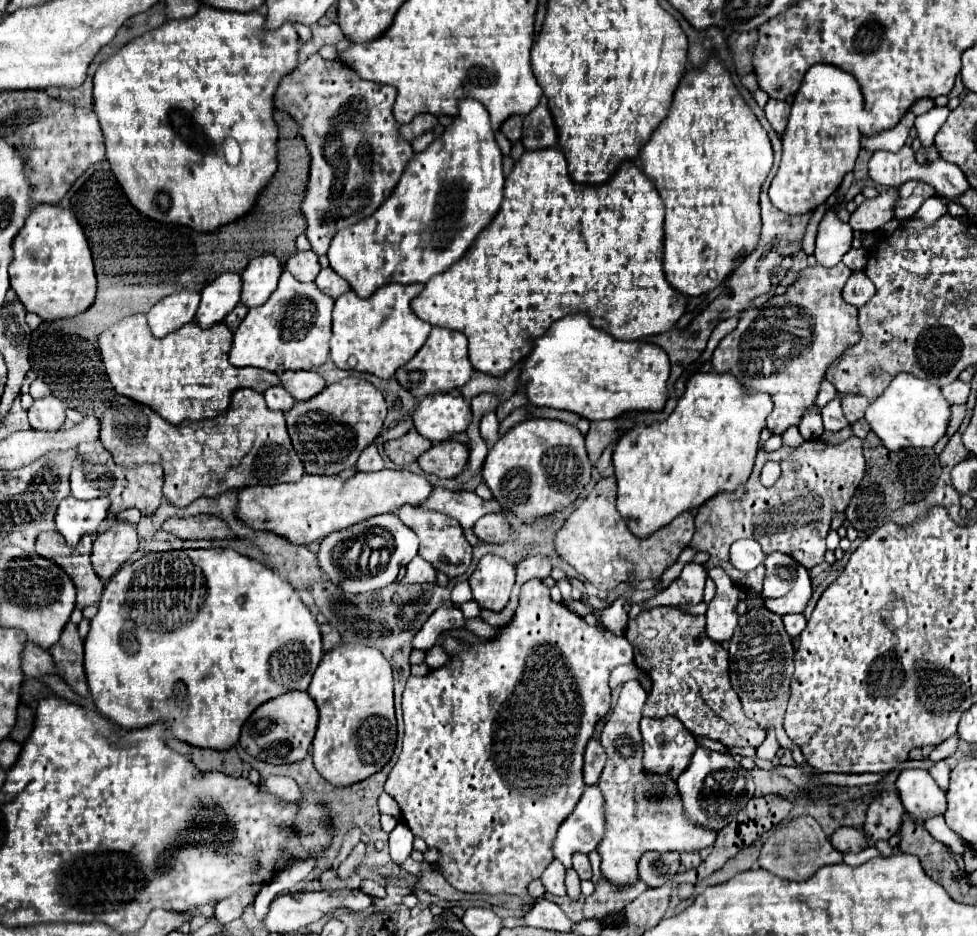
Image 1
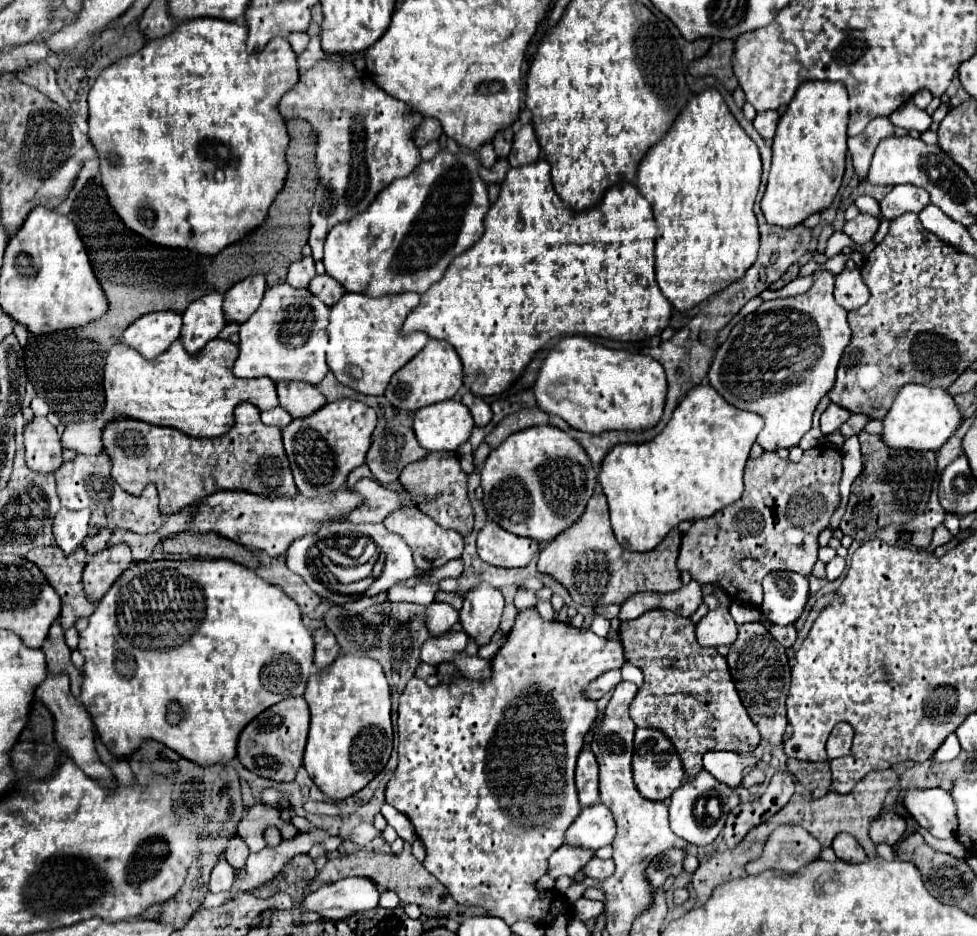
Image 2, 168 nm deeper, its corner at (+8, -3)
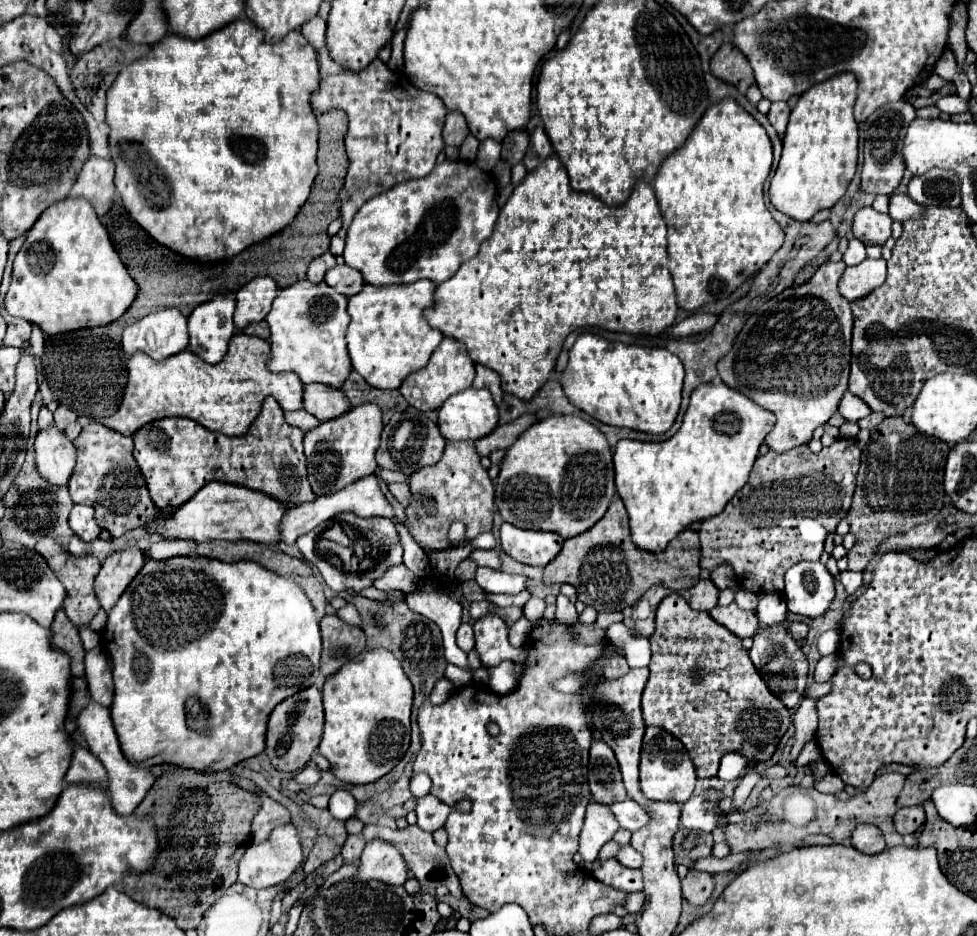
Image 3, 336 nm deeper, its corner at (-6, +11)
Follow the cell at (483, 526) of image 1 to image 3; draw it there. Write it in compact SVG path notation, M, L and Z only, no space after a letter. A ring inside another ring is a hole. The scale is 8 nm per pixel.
M508 523L500 527L502 551L526 565L548 565L562 549L562 543L564 539L556 533L520 529Z

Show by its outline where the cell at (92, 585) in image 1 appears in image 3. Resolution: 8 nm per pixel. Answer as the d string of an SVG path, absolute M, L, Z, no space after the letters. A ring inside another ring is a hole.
M42 537L38 543L36 543L36 551L48 561L50 569L56 573L56 577L64 583L66 587L66 601L64 601L64 611L66 615L70 617L70 621L80 627L80 625L86 625L90 623L90 619L98 613L100 609L100 603L98 603L98 597L92 589L92 581L94 577L98 575L100 571L100 561L96 555L84 555L84 557L74 557L72 553L68 553L64 549L62 543L58 543L54 537Z

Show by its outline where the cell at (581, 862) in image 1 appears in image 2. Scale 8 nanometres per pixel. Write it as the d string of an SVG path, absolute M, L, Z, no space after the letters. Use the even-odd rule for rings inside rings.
M594 857L594 859L590 859L590 863L582 871L586 873L586 877L602 881L602 879L606 879L606 877L610 877L614 873L614 861L612 859L602 861L602 859Z

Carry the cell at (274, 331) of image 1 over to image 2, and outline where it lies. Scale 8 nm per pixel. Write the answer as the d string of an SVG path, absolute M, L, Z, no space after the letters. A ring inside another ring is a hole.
M280 283L270 287L264 293L264 299L258 307L258 311L240 325L240 355L234 363L234 375L236 377L246 377L246 379L258 379L258 377L270 377L272 381L302 381L310 385L318 385L326 373L326 345L328 345L328 315L330 309L314 297L308 289L294 289L288 283Z

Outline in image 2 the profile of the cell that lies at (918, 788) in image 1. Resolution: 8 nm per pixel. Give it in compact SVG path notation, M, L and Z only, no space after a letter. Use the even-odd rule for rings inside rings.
M910 789L904 805L908 813L936 839L956 837L956 805L946 789Z

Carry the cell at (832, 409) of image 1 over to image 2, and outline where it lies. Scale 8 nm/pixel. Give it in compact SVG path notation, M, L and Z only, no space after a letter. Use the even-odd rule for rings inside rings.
M830 403L826 407L826 411L822 413L822 417L820 417L820 429L822 429L822 433L828 435L828 433L840 429L840 425L846 423L848 417L850 417L850 413L844 407L838 407L836 403Z

